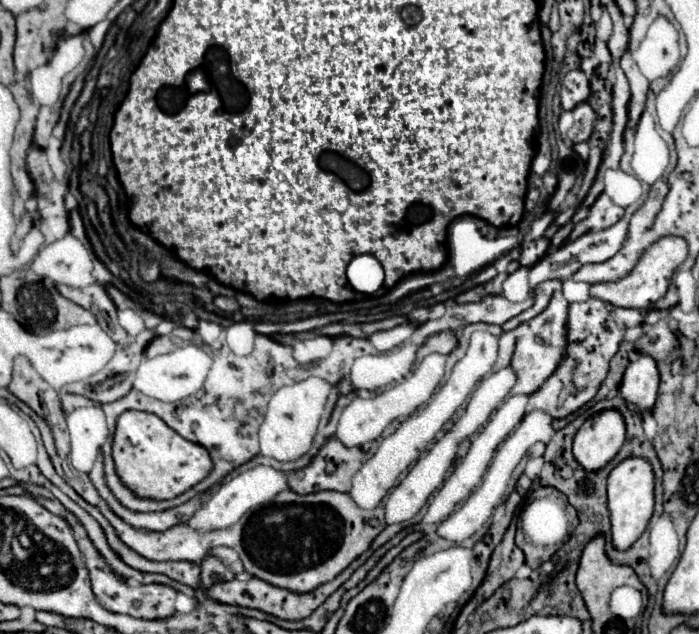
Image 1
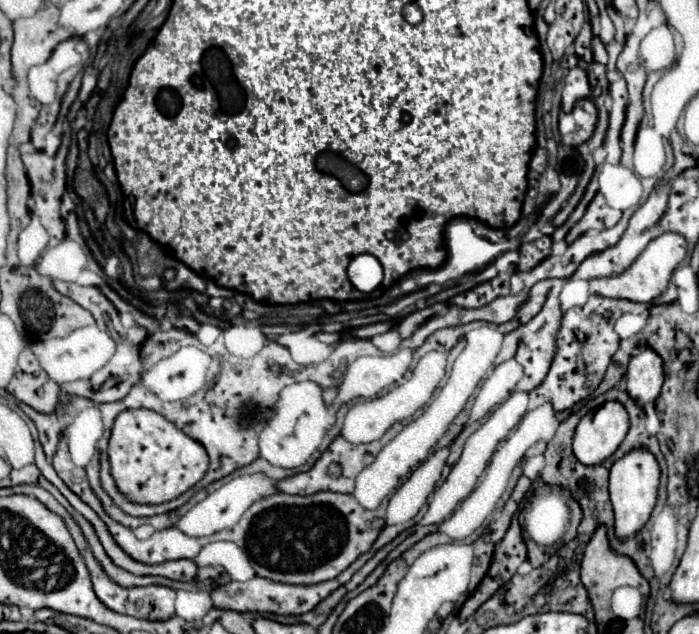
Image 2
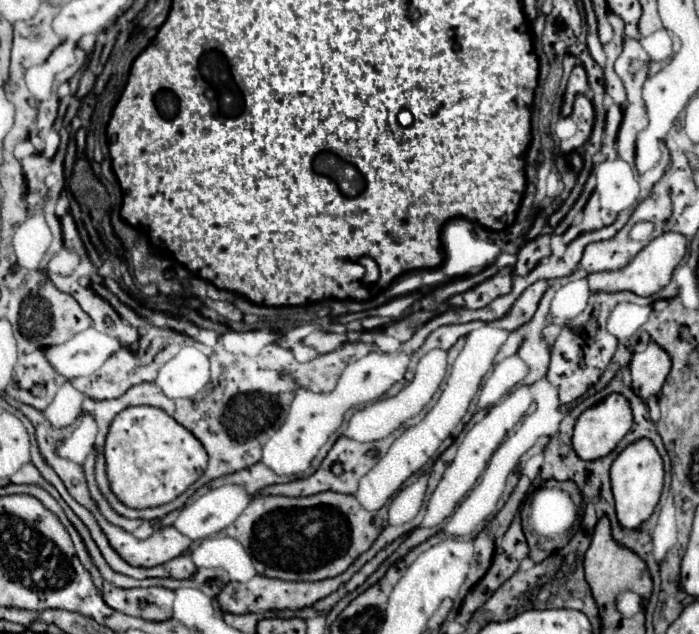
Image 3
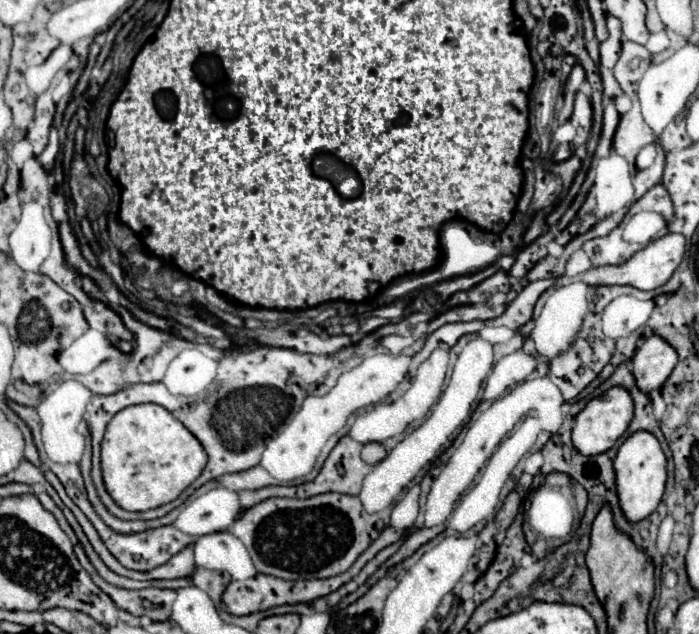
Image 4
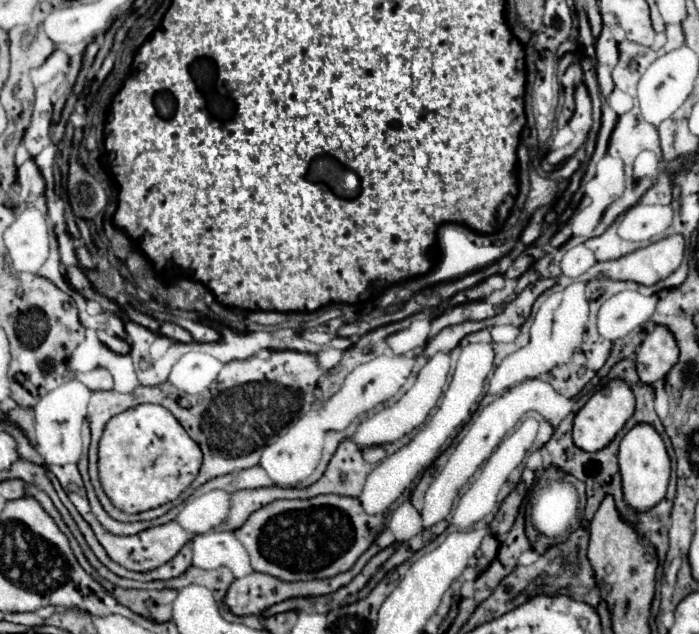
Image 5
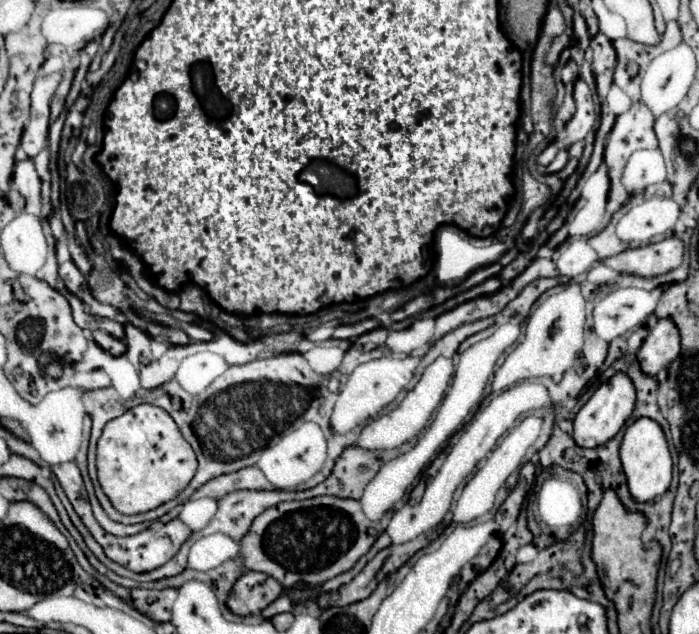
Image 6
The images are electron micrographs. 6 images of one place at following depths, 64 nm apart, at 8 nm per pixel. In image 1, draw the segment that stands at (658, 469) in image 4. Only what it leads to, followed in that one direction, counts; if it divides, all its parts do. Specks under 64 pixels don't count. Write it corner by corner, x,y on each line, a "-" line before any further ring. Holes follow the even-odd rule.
622,460
610,472
608,510
612,526
612,544
616,550
628,550
646,530
654,512
654,472
646,460

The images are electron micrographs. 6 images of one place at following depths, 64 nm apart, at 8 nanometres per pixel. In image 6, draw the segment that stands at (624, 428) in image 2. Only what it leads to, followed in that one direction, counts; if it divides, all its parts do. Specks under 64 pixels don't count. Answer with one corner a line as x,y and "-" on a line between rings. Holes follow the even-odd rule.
612,376
606,384
602,384
592,394
592,398
576,414
574,442
582,448
596,448
596,446
606,444
624,426
624,422
634,410
634,402
636,402
636,390
632,388
632,380
628,380
628,376

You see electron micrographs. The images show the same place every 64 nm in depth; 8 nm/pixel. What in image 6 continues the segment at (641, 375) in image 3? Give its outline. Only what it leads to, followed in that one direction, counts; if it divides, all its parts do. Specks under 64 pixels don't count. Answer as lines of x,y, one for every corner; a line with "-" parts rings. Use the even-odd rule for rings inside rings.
658,320
638,350
638,362
646,376
656,376
680,354
680,334
672,320

